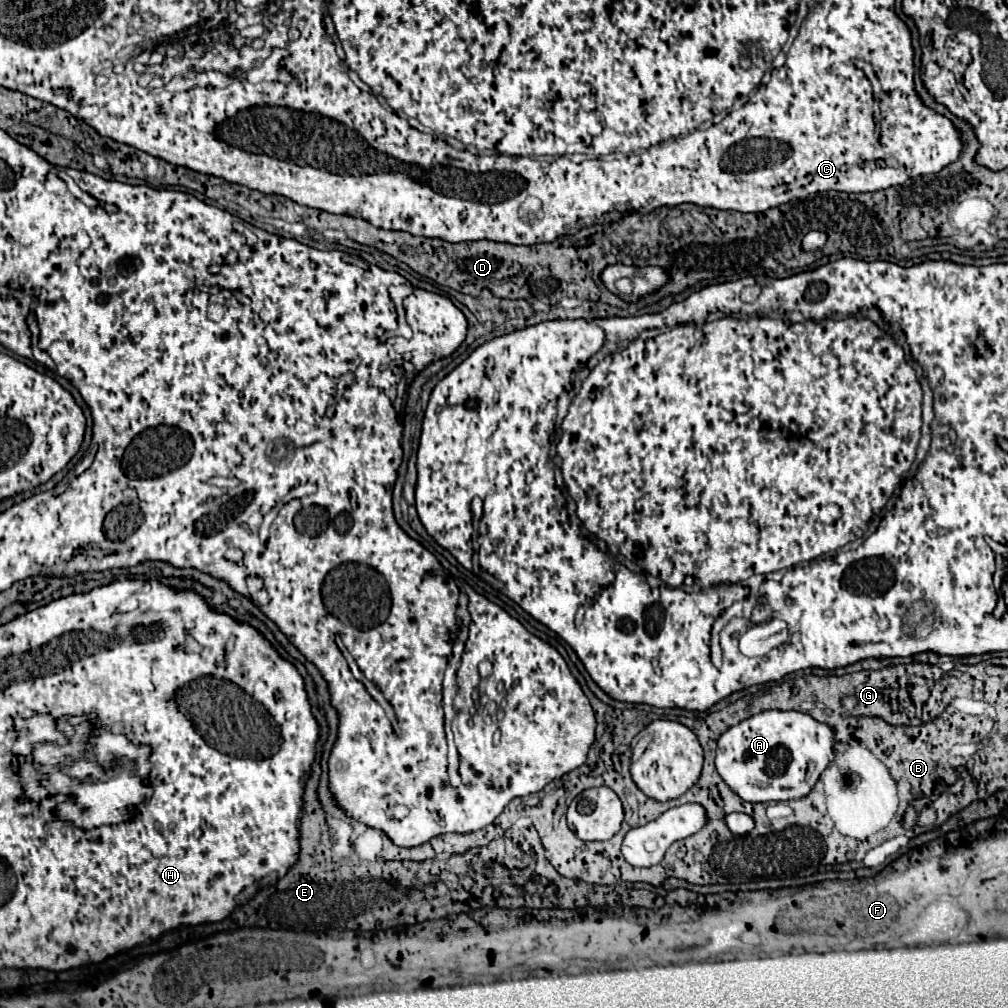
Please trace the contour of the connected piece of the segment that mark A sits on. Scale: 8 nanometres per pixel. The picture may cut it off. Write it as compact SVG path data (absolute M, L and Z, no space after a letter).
M768 710L750 716L748 720L742 720L740 724L728 728L720 736L716 750L716 770L720 778L746 802L792 800L792 798L802 798L812 790L818 776L832 760L832 748L834 748L834 734L830 726L816 722L810 714L794 712L794 710L790 712Z

